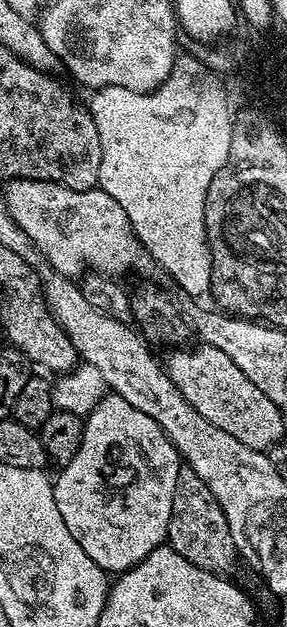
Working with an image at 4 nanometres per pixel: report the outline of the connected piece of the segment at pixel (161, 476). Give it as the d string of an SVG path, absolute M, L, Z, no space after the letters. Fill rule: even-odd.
M112 392L89 411L84 419L83 440L70 462L60 467L61 475L53 482L55 504L63 524L81 545L83 552L95 560L100 570L124 572L142 562L151 551L166 541L171 520L171 504L178 494L177 477L183 469L183 459L175 444L147 412L139 412L123 396Z

